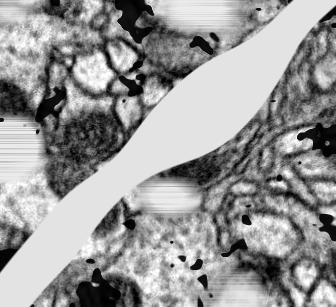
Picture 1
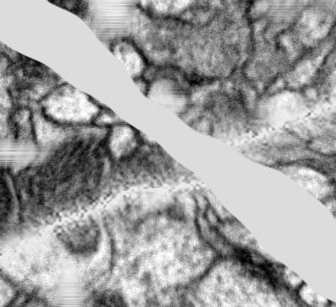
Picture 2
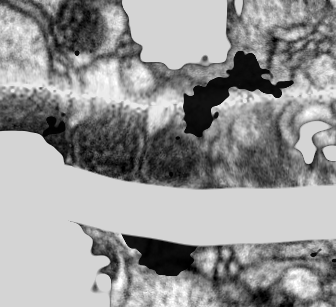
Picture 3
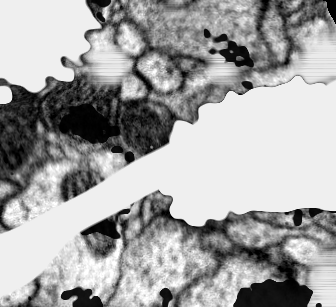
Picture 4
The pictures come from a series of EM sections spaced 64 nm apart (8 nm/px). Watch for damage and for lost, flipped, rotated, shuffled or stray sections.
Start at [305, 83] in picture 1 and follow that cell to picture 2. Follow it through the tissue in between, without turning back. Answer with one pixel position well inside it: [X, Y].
[281, 21]

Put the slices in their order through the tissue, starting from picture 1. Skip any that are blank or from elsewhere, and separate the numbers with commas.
1, 2, 3, 4

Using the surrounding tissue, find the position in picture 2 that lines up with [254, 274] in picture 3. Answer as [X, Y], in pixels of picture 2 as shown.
[231, 229]

